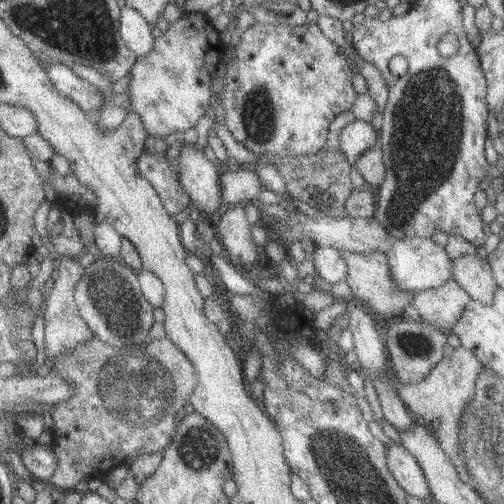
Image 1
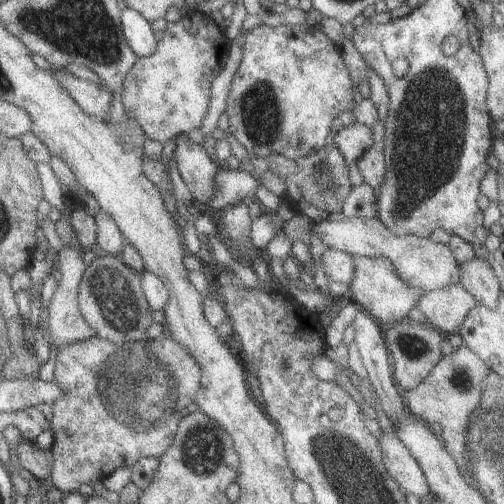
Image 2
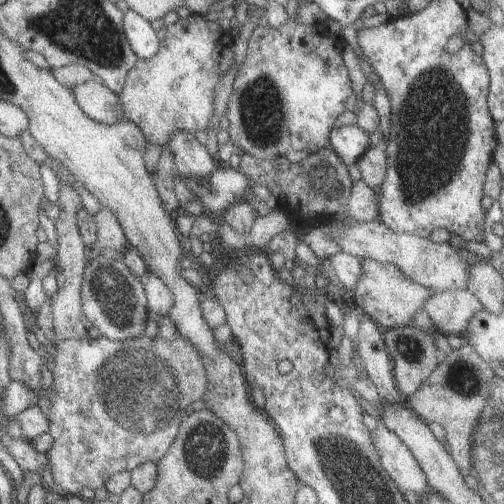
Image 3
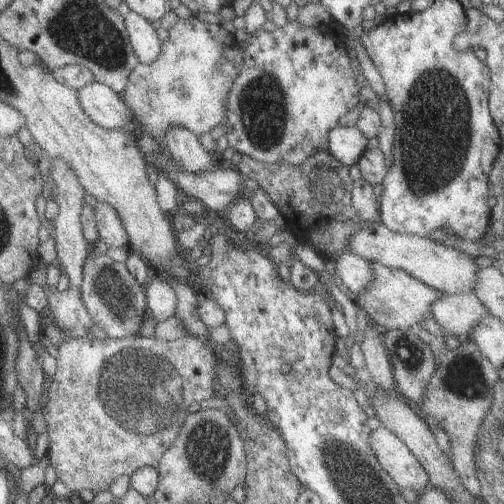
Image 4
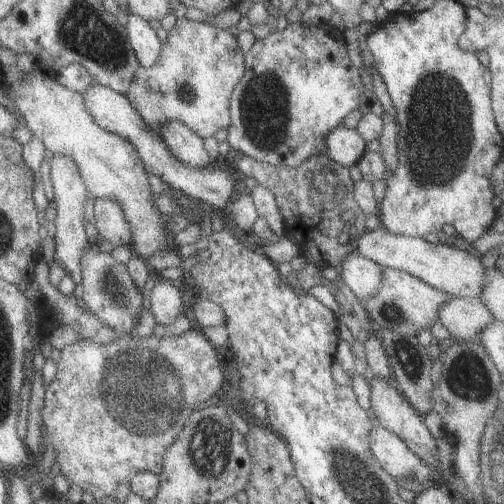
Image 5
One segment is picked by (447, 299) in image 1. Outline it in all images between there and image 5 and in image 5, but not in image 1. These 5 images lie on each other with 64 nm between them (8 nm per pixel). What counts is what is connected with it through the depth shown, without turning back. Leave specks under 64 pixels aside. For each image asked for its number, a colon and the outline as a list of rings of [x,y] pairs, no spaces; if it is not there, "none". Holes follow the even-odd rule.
2: [[[459,284],[423,292],[415,304],[415,308],[425,316],[425,322],[445,336],[455,334],[473,306],[477,306],[477,300]]]
3: [[[443,290],[433,292],[423,302],[421,310],[425,310],[425,314],[429,316],[437,334],[461,336],[461,332],[469,324],[469,318],[477,310],[483,310],[483,306],[467,290]]]
4: [[[441,294],[439,300],[431,302],[429,314],[433,316],[433,320],[441,326],[443,334],[447,336],[457,336],[457,340],[465,340],[471,332],[471,328],[487,314],[487,308],[475,298],[475,294]]]
5: [[[449,298],[437,310],[437,320],[457,342],[475,342],[483,326],[493,322],[479,298]]]

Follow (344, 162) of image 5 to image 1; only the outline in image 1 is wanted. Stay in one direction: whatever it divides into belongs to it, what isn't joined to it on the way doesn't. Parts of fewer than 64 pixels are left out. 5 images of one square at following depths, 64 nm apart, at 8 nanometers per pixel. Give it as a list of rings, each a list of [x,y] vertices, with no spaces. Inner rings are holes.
[[[353,120],[351,124],[347,124],[345,128],[339,130],[339,152],[343,152],[343,156],[347,158],[347,162],[353,166],[355,160],[371,150],[377,144],[377,132],[373,130],[371,122],[363,122],[363,120]]]

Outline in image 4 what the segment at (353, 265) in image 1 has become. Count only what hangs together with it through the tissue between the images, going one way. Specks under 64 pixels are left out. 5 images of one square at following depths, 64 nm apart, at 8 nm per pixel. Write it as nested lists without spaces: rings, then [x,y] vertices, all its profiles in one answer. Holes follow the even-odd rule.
[[[369,262],[369,268],[373,272],[373,278],[365,286],[365,290],[355,296],[353,302],[355,302],[357,310],[363,310],[365,316],[369,316],[371,324],[375,324],[375,326],[381,324],[387,330],[401,330],[401,332],[417,330],[421,318],[429,316],[431,302],[441,298],[441,292],[407,276],[405,270],[387,268],[383,264],[375,264],[375,262]]]

